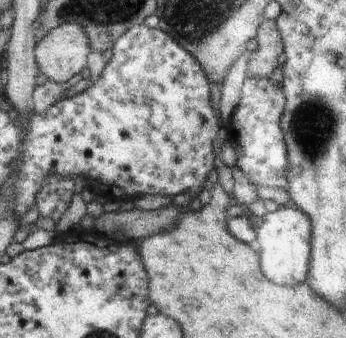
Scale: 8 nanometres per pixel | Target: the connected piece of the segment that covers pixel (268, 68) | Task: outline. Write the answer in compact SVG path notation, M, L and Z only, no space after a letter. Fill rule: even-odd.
M265 19L257 28L255 36L258 46L251 52L247 62L247 74L250 77L270 77L277 68L278 58L283 52L283 40L274 20Z

